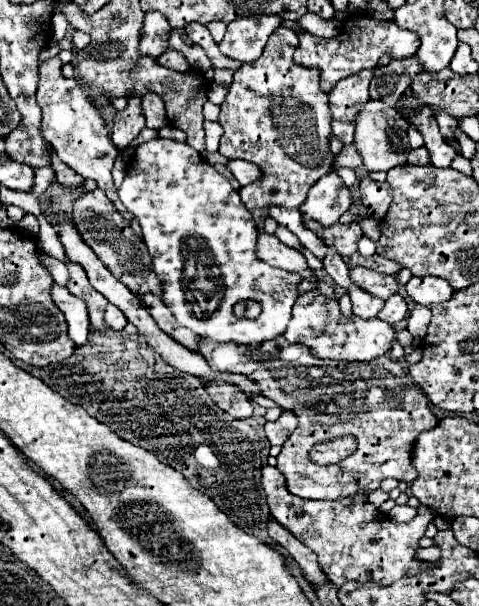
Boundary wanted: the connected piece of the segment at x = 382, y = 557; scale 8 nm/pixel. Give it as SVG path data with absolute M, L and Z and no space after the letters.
M266 464L262 466L261 474L271 516L317 554L321 568L337 588L347 580L375 580L381 584L393 584L405 576L419 576L435 568L435 562L417 558L419 540L425 536L428 524L436 517L430 508L419 506L417 516L411 522L395 524L373 504L369 504L366 494L360 493L349 500L337 502L305 500L287 490L285 477L277 467Z

